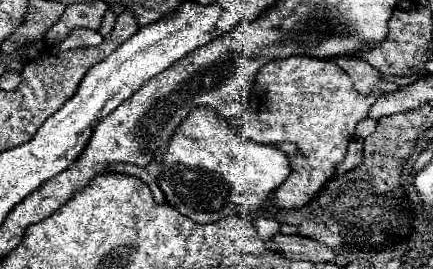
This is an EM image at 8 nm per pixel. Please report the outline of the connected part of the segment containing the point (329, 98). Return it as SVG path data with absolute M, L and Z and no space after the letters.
M288 57L270 61L260 69L254 85L254 100L258 101L258 111L244 113L234 129L252 141L292 141L300 149L298 155L290 157L292 173L274 191L274 199L284 209L302 209L332 177L340 159L344 159L358 121L368 117L376 97L356 93L350 77L330 61Z

